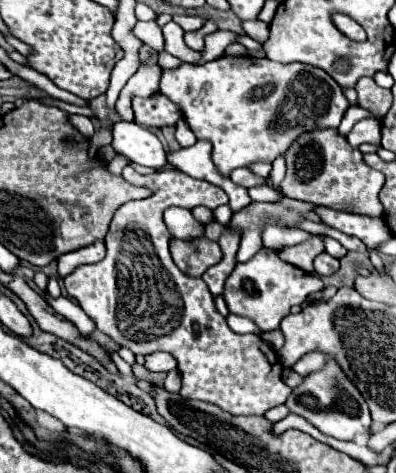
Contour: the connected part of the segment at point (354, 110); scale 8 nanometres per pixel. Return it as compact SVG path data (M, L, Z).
M357 105L357 107L349 107L349 111L345 113L345 117L343 117L341 125L339 125L341 135L347 135L347 133L351 131L351 127L353 127L357 121L367 119L367 117L373 117L373 115L371 115L371 111L363 109L363 107L359 107L359 105Z

